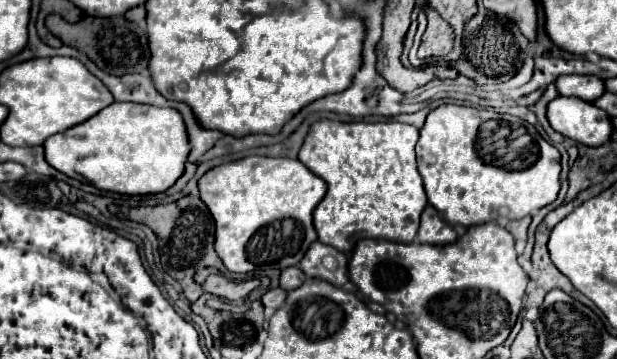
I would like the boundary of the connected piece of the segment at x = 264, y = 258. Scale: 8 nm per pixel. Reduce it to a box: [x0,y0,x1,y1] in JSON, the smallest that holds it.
[199,157,327,273]

